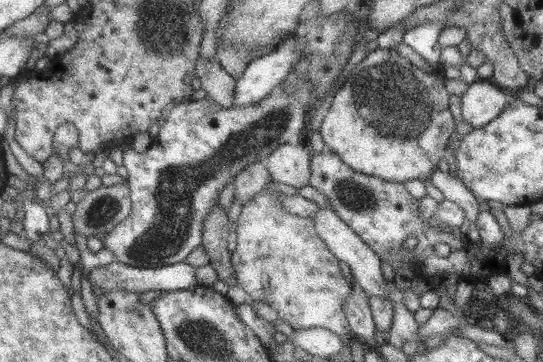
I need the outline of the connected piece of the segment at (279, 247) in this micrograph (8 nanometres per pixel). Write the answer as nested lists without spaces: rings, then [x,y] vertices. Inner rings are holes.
[[[276,192],[254,194],[245,204],[236,220],[236,246],[231,253],[237,286],[243,288],[249,301],[259,301],[277,312],[281,321],[292,329],[323,328],[337,337],[346,339],[352,335],[346,322],[344,303],[351,295],[352,284],[347,282],[339,268],[339,261],[327,249],[323,239],[317,235],[311,217],[300,217],[287,213]]]

